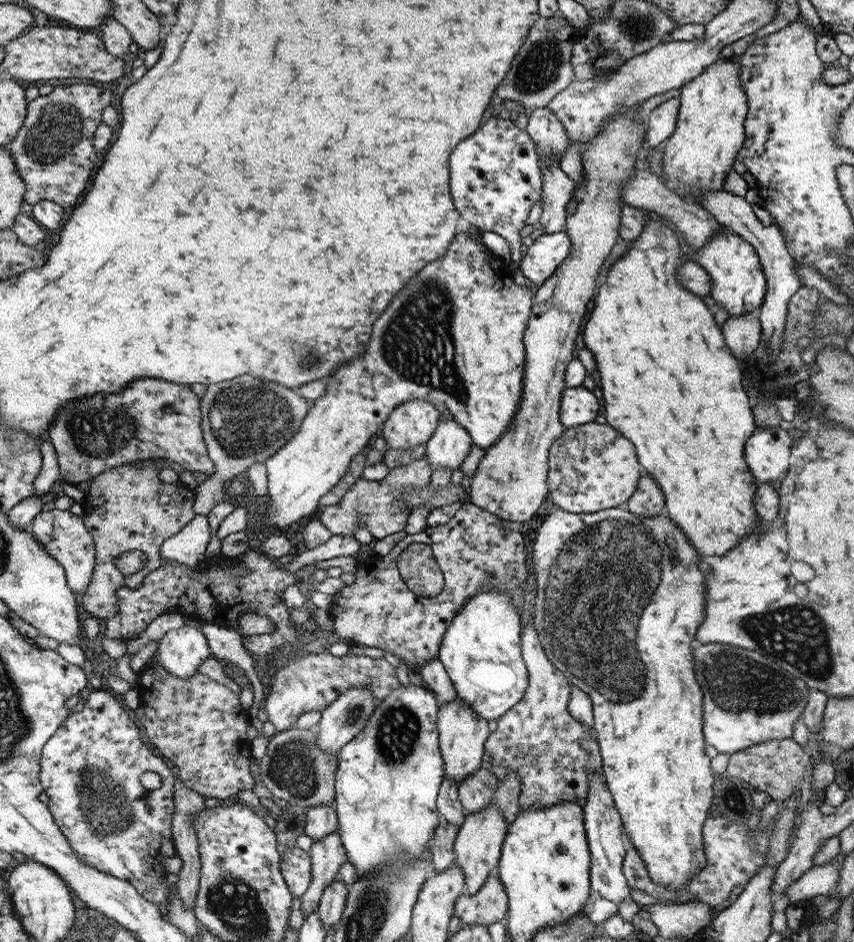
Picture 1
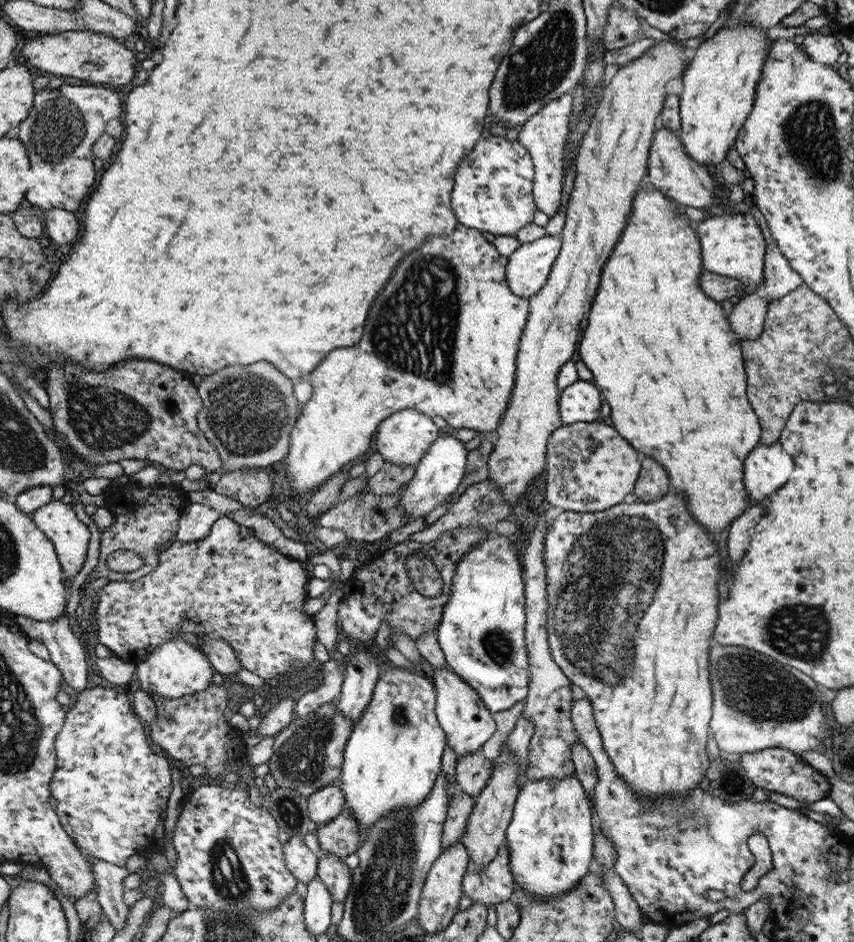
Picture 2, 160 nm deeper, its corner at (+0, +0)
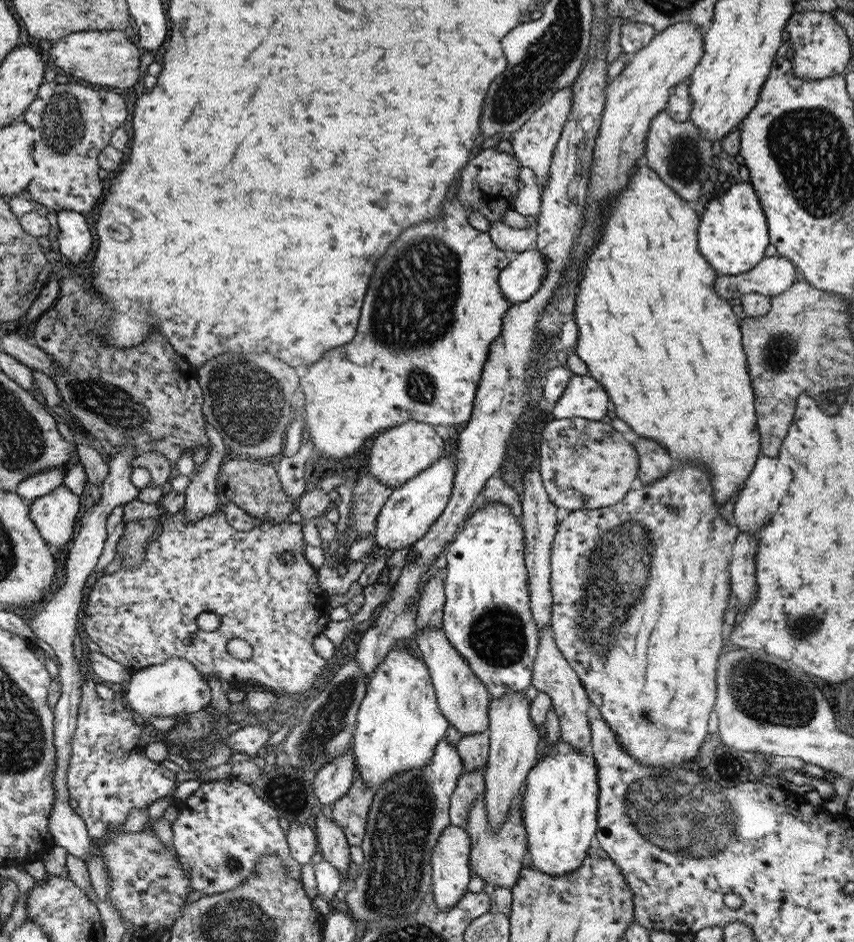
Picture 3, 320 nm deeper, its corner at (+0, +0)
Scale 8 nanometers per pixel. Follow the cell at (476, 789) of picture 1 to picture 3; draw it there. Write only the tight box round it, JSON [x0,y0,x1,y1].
[456,731,490,773]

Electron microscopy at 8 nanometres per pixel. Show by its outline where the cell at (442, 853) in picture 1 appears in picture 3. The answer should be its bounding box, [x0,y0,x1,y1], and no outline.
[451,770,485,827]

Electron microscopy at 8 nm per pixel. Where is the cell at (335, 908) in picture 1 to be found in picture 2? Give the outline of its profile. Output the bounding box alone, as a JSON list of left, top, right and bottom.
[317,855,352,902]

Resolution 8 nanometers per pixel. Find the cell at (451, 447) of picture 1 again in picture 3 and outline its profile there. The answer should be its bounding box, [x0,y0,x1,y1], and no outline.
[372,457,455,550]

